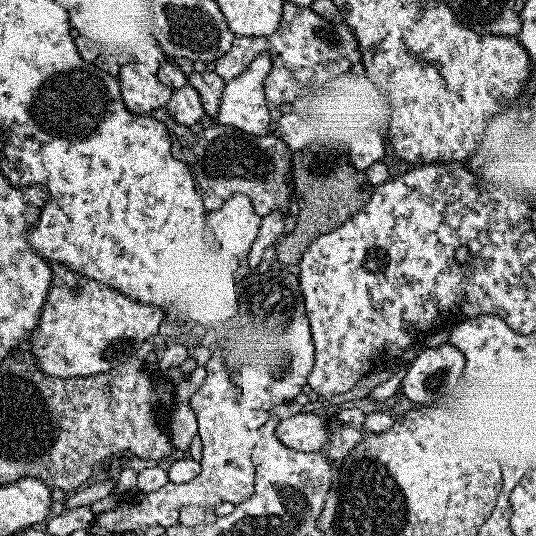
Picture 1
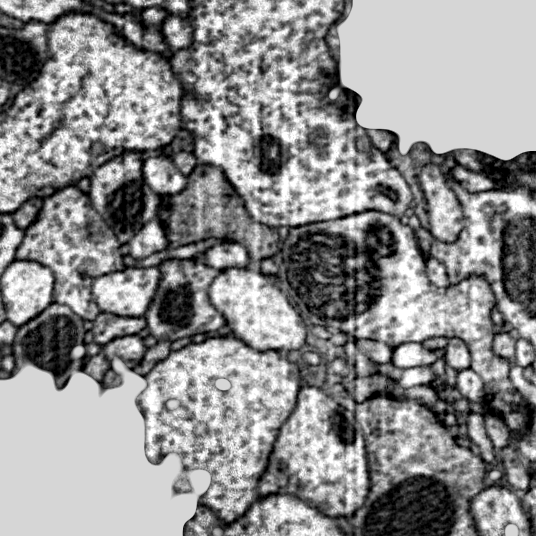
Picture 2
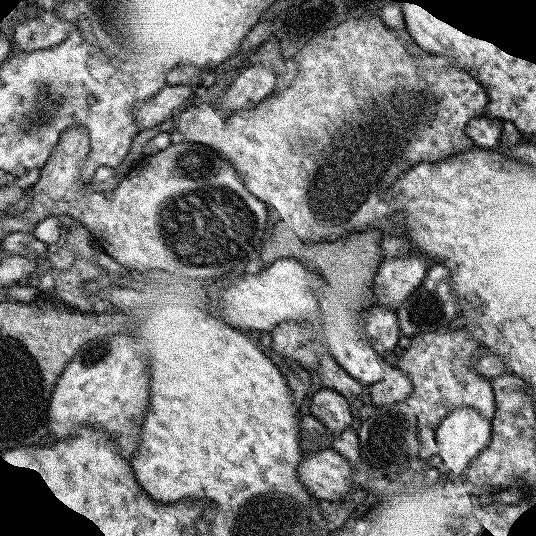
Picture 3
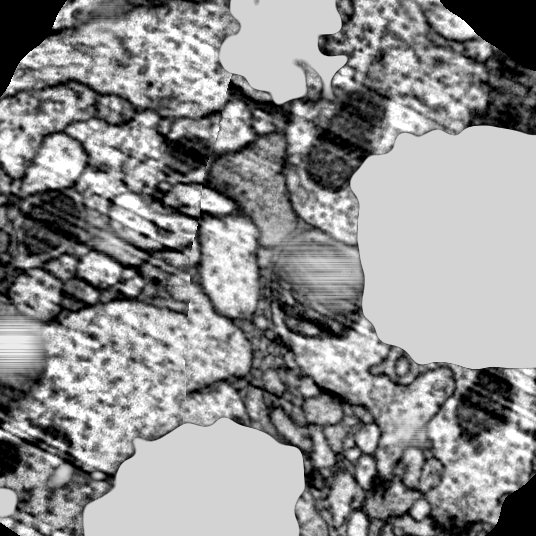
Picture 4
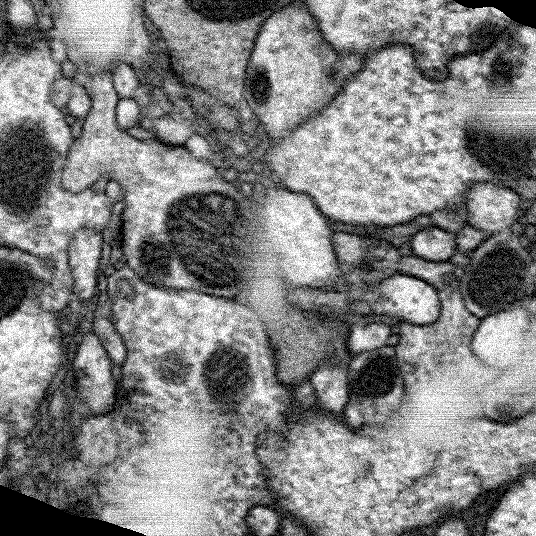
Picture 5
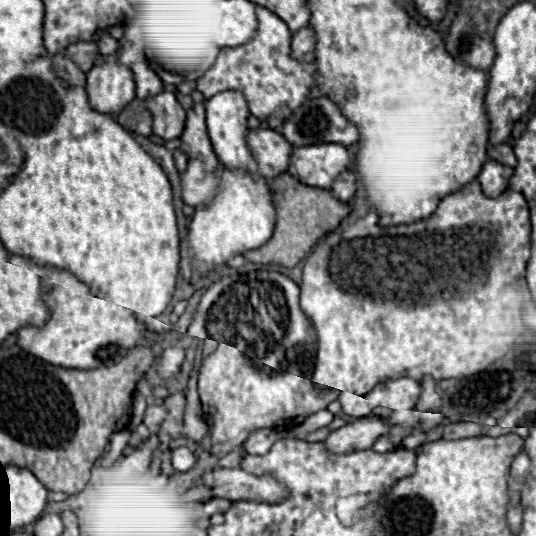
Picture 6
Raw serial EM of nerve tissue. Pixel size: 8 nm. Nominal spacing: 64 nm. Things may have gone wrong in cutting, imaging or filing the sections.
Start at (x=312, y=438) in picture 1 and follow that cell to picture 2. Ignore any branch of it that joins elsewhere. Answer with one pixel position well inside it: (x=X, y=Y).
(x=446, y=213)

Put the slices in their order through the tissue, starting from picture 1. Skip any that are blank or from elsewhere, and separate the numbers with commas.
1, 2, 5, 4, 3, 6

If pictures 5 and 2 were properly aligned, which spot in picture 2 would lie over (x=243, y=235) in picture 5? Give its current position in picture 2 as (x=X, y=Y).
(x=304, y=289)

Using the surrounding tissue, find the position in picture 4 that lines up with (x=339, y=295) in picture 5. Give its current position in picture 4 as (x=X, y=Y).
(x=207, y=207)

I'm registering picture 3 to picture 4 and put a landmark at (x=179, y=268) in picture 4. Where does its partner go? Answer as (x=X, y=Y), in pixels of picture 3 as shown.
(x=305, y=332)

